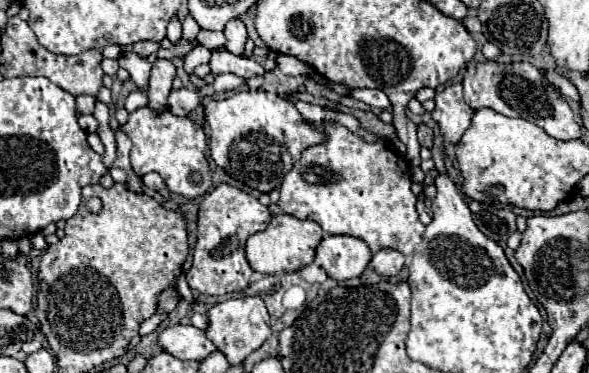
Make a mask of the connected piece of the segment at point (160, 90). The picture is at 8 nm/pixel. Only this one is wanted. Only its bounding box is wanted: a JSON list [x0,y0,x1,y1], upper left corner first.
[149,60,175,110]

